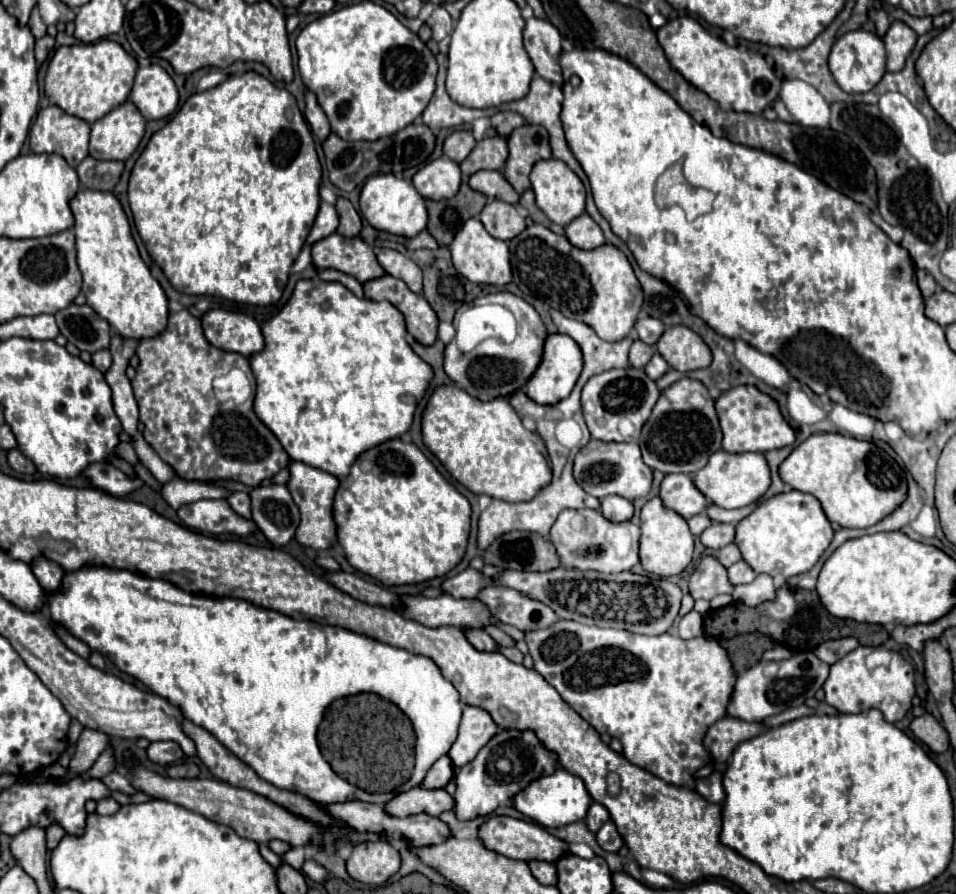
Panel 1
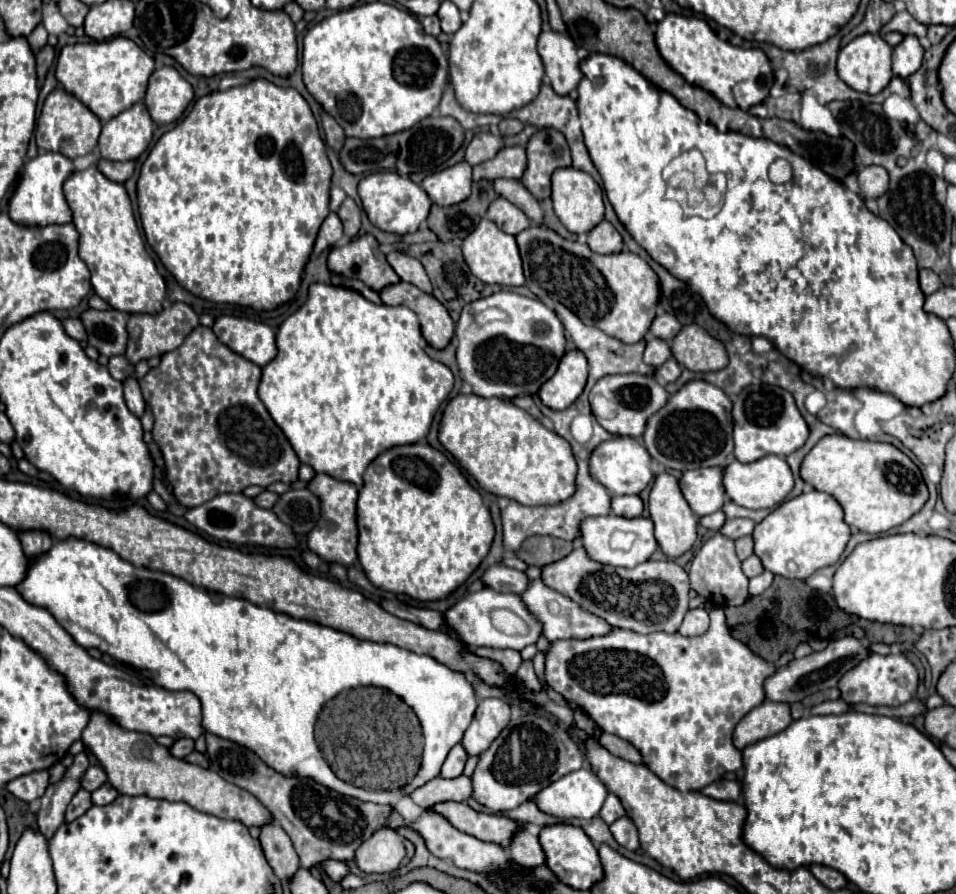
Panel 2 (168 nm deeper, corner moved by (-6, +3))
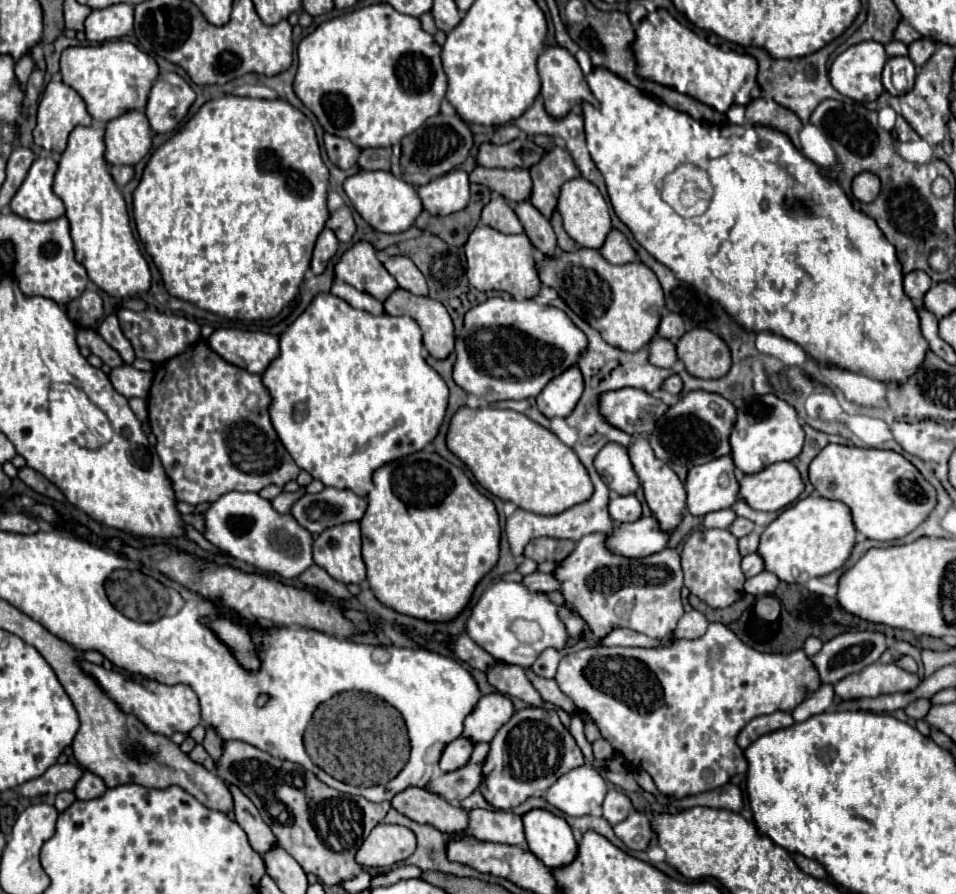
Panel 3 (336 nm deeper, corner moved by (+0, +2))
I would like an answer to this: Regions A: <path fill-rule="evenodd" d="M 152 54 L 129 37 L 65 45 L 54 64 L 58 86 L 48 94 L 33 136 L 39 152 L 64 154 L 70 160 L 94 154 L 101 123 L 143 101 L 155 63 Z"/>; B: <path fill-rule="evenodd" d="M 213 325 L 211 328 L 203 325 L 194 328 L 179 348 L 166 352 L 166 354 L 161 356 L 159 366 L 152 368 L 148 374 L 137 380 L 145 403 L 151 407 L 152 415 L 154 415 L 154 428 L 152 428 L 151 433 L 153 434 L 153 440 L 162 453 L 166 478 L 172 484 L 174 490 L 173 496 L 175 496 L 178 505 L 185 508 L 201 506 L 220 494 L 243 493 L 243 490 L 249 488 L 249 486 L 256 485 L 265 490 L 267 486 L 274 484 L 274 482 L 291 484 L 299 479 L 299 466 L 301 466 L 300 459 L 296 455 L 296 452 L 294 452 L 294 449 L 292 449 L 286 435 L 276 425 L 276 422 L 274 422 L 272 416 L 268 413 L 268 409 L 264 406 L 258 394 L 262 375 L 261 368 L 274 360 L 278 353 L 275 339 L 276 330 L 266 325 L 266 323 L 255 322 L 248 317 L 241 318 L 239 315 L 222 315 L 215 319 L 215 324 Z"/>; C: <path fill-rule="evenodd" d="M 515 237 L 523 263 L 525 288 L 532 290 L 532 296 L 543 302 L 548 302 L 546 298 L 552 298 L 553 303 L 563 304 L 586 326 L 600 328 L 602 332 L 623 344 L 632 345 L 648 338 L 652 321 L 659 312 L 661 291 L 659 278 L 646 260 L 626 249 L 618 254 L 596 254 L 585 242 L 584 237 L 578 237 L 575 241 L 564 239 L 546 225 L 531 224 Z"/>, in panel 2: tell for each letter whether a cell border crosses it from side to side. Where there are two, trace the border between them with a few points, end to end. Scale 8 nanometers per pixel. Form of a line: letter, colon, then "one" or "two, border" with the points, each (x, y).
A: two, border (58, 86), (75, 95), (98, 118), (100, 123)
B: two, border (211, 327), (213, 333), (225, 345), (253, 361), (260, 368)
C: one

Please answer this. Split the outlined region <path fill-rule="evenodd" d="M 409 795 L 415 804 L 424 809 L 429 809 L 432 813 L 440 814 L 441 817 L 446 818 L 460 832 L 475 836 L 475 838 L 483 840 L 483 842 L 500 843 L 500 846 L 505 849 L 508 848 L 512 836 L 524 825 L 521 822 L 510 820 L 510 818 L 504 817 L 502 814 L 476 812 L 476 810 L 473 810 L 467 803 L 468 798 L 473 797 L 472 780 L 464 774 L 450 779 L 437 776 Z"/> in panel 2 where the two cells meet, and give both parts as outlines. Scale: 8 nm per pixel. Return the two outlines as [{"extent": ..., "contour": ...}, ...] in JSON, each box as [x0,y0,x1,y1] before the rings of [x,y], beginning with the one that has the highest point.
[{"extent":[409,774,473,809],"contour":[[[461,774],[457,778],[442,778],[437,776],[426,782],[409,794],[415,804],[424,809],[439,802],[465,802],[473,797],[473,785],[471,778]]]},{"extent":[429,801,524,849],"contour":[[[467,801],[439,802],[429,806],[429,810],[446,818],[460,832],[475,836],[483,842],[500,843],[505,849],[508,848],[512,836],[524,825],[502,814],[476,812]]]}]

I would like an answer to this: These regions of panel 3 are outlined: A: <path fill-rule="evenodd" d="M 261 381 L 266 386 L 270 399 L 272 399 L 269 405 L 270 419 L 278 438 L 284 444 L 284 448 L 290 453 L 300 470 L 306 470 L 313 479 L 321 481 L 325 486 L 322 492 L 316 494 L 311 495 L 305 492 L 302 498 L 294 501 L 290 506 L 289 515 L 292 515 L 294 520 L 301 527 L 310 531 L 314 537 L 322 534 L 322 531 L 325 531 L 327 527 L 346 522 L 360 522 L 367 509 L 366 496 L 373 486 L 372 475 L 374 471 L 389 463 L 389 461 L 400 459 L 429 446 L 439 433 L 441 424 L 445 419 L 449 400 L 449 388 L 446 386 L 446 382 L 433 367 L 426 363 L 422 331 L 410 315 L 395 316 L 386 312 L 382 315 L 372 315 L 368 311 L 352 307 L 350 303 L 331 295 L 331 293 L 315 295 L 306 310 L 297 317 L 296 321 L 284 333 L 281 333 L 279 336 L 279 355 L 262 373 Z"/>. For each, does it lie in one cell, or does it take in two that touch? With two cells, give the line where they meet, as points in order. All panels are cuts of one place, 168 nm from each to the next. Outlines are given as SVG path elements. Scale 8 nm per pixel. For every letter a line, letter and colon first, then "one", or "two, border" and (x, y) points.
A: two, border (325, 486), (347, 488), (359, 495), (365, 496)

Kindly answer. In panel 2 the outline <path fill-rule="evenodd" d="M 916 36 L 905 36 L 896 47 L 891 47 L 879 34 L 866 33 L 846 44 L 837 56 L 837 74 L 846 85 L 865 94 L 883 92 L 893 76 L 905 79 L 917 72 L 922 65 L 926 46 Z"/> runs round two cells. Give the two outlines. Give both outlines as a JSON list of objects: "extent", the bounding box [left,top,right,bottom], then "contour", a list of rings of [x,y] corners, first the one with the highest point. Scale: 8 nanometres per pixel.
[{"extent":[837,33,893,95],"contour":[[[866,33],[846,44],[839,50],[837,56],[837,74],[846,85],[865,94],[876,95],[883,92],[892,77],[891,54],[893,47],[889,46],[879,34]]]},{"extent":[891,36,926,79],"contour":[[[905,36],[900,44],[893,47],[891,68],[894,76],[905,79],[917,72],[922,65],[926,46],[916,36]]]}]

